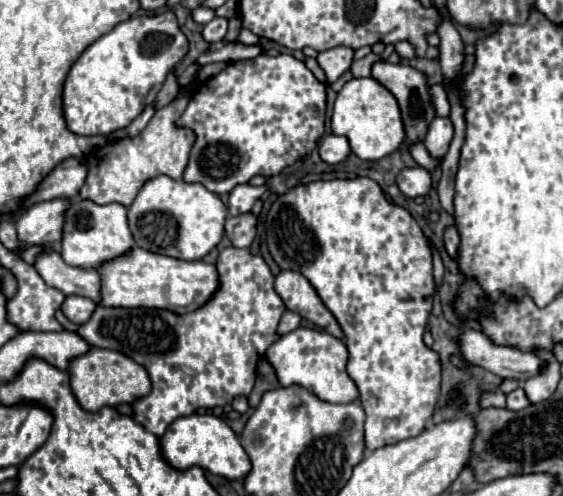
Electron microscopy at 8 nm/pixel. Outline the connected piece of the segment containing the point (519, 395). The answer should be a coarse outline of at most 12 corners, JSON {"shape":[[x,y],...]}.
{"shape":[[521,387],[507,395],[507,409],[519,411],[529,405]]}

